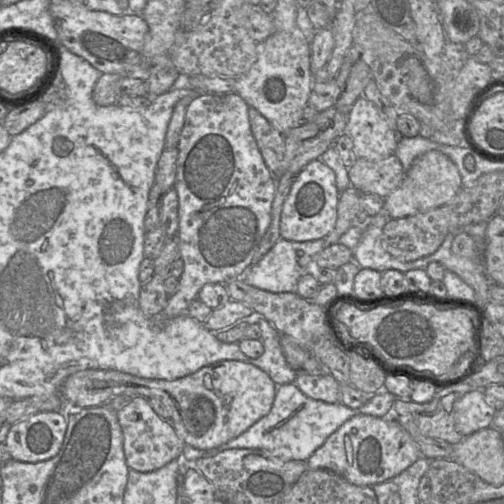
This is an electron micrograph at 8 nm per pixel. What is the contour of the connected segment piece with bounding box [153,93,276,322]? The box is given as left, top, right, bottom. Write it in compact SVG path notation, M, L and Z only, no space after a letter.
M237 93L200 94L200 96L192 99L187 107L185 123L177 145L178 158L176 162L176 179L174 184L179 200L179 229L177 235L179 238L180 258L183 261L183 272L179 278L176 291L169 296L166 307L160 314L154 315L154 318L160 318L161 321L167 322L181 314L186 314L189 305L192 301L197 299L198 293L204 285L225 284L239 278L245 269L252 264L259 243L270 226L271 208L276 193L276 179L265 165L256 140L252 134L248 109L249 105Z

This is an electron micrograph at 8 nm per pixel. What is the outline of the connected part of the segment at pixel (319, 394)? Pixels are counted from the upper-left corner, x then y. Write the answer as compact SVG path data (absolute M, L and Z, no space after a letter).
M298 372L294 384L309 398L327 403L339 403L341 384L332 375Z

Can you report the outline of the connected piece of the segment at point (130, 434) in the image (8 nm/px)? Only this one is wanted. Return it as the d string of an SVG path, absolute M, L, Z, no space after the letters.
M136 396L117 412L123 434L123 450L130 470L147 473L162 468L173 460L181 460L185 444L176 434L171 423L161 419L151 408L148 399Z

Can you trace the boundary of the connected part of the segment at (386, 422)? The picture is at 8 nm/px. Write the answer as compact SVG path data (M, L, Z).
M356 415L347 420L308 458L308 469L325 469L358 486L385 482L408 468L422 455L409 434L390 417Z

